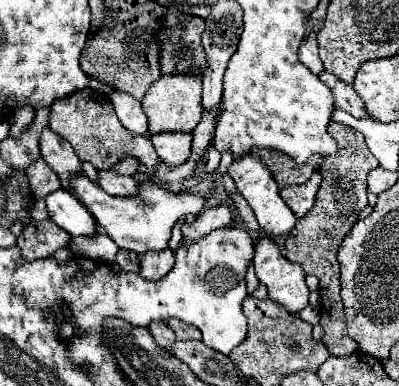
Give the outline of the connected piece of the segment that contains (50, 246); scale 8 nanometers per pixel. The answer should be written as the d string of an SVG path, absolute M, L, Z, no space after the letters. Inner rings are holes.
M31 221L25 225L23 233L17 237L17 245L21 247L21 255L25 259L45 259L51 257L59 247L69 243L69 233L61 227L53 225L53 221Z

